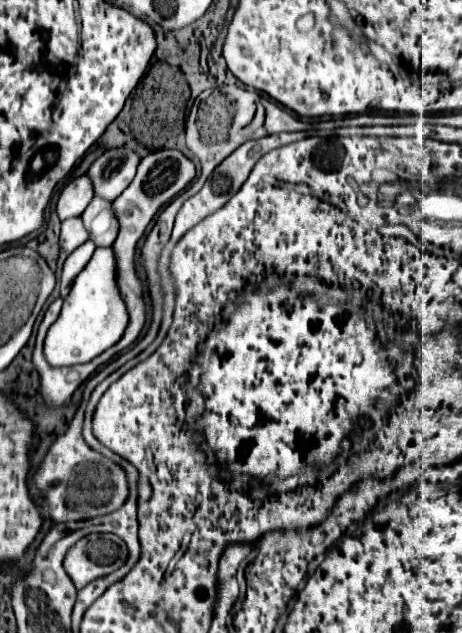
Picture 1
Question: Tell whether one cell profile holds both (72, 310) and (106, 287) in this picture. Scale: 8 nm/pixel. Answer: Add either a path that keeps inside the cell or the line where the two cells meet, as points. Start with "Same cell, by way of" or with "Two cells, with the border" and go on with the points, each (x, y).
Same cell, by way of (85, 303)

